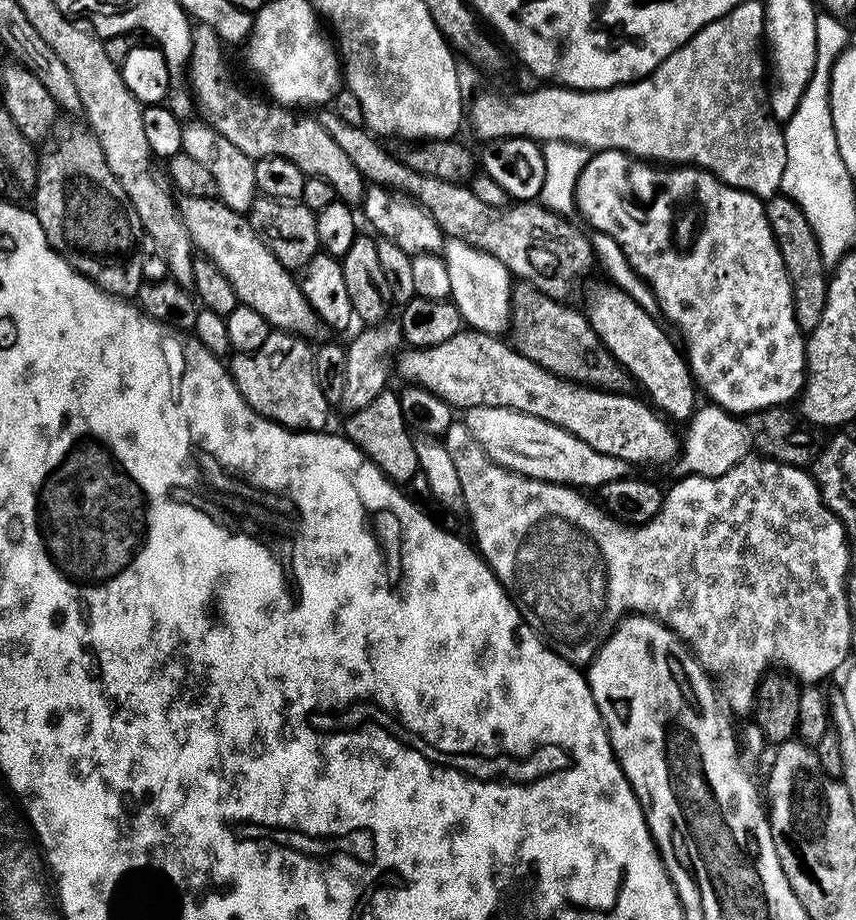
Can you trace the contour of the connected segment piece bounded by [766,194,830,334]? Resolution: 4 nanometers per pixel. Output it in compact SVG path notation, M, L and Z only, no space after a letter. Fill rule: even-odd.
M781 194L774 200L767 201L768 221L784 249L785 262L788 263L789 274L795 288L795 319L799 327L804 327L808 334L816 331L822 318L828 311L828 286L830 283L830 268L824 259L824 251L816 240L816 232L806 218L806 214L796 204Z

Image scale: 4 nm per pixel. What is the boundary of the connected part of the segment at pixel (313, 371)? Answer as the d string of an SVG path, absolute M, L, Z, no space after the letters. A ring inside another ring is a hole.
M292 334L285 335L283 339L284 344L277 348L265 346L255 354L233 355L232 364L230 363L232 378L253 412L294 432L327 433L333 405L318 375L314 348L312 352L308 345L311 343L307 339Z

